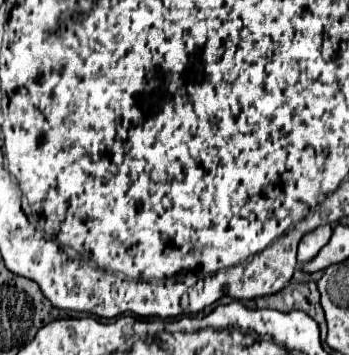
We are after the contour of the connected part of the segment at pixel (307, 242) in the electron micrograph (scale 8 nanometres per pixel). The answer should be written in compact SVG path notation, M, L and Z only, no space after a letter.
M323 225L323 227L317 227L317 229L309 231L309 233L301 239L301 243L299 243L297 263L303 265L303 263L307 263L309 259L313 259L313 257L321 251L321 247L329 241L329 237L331 237L331 227L329 227L329 225Z

